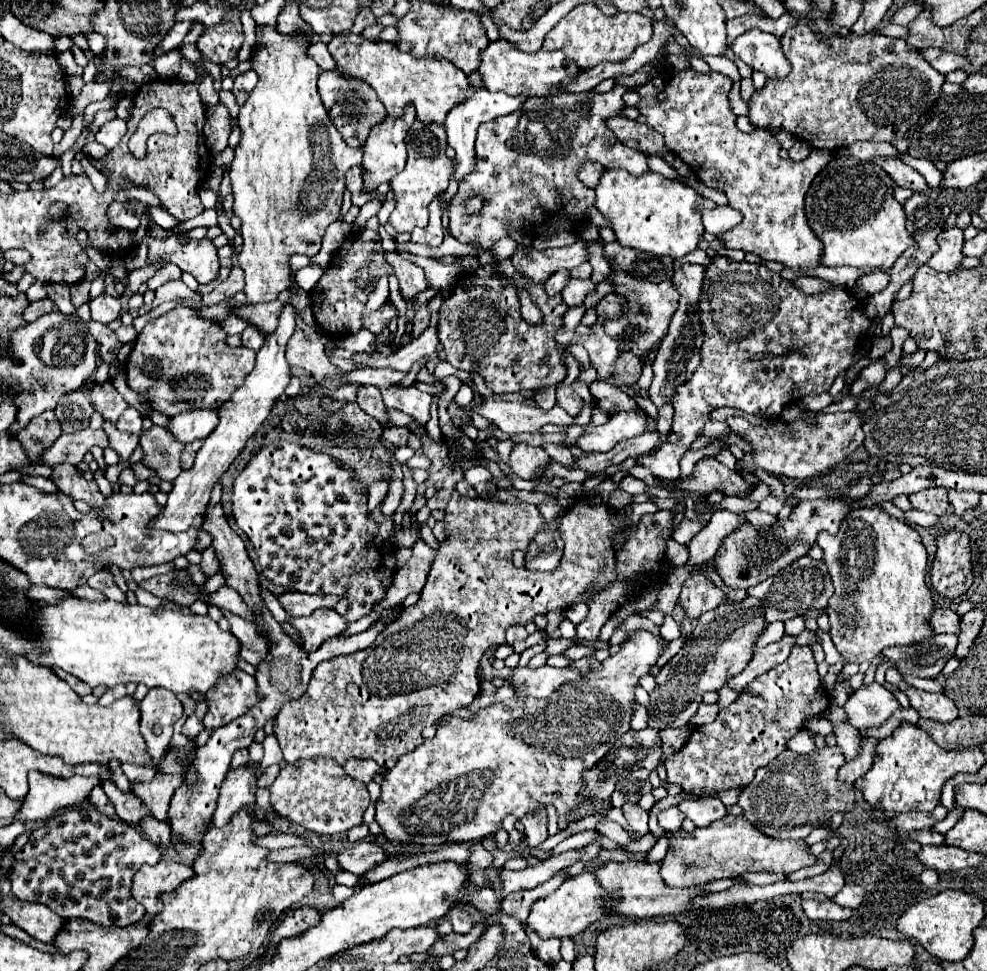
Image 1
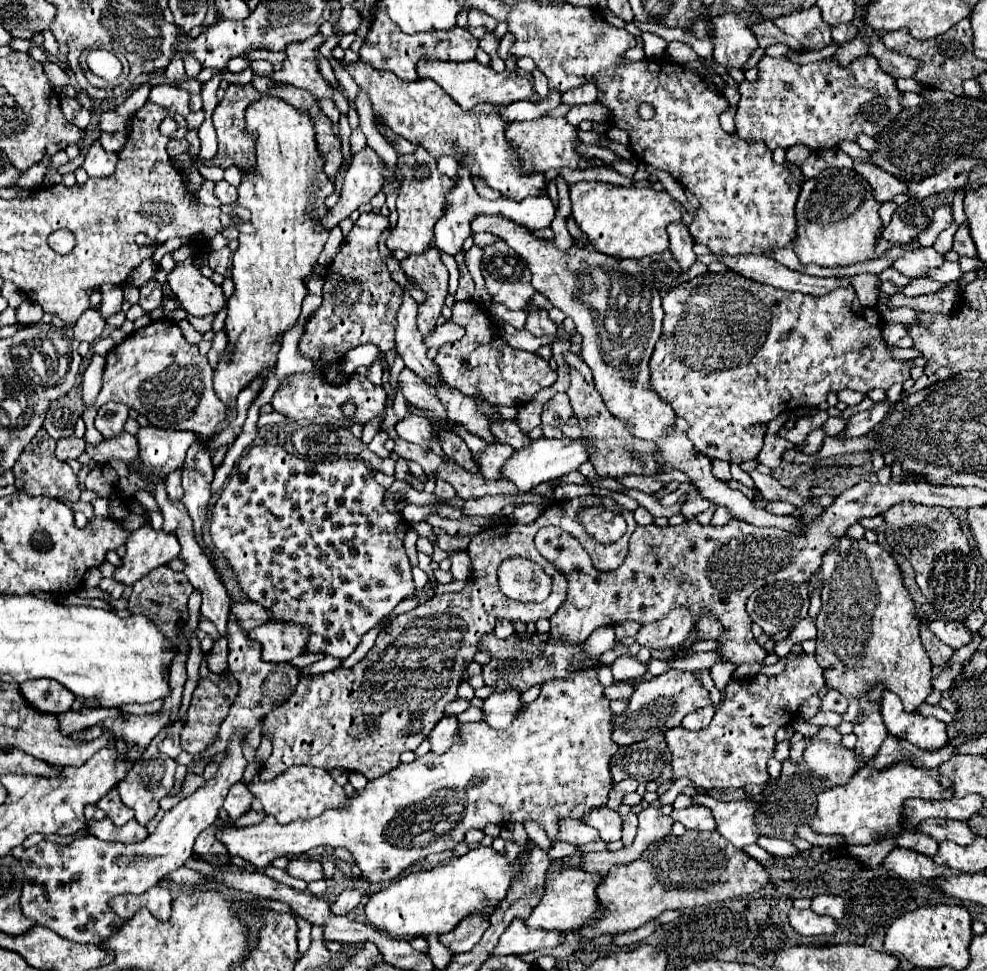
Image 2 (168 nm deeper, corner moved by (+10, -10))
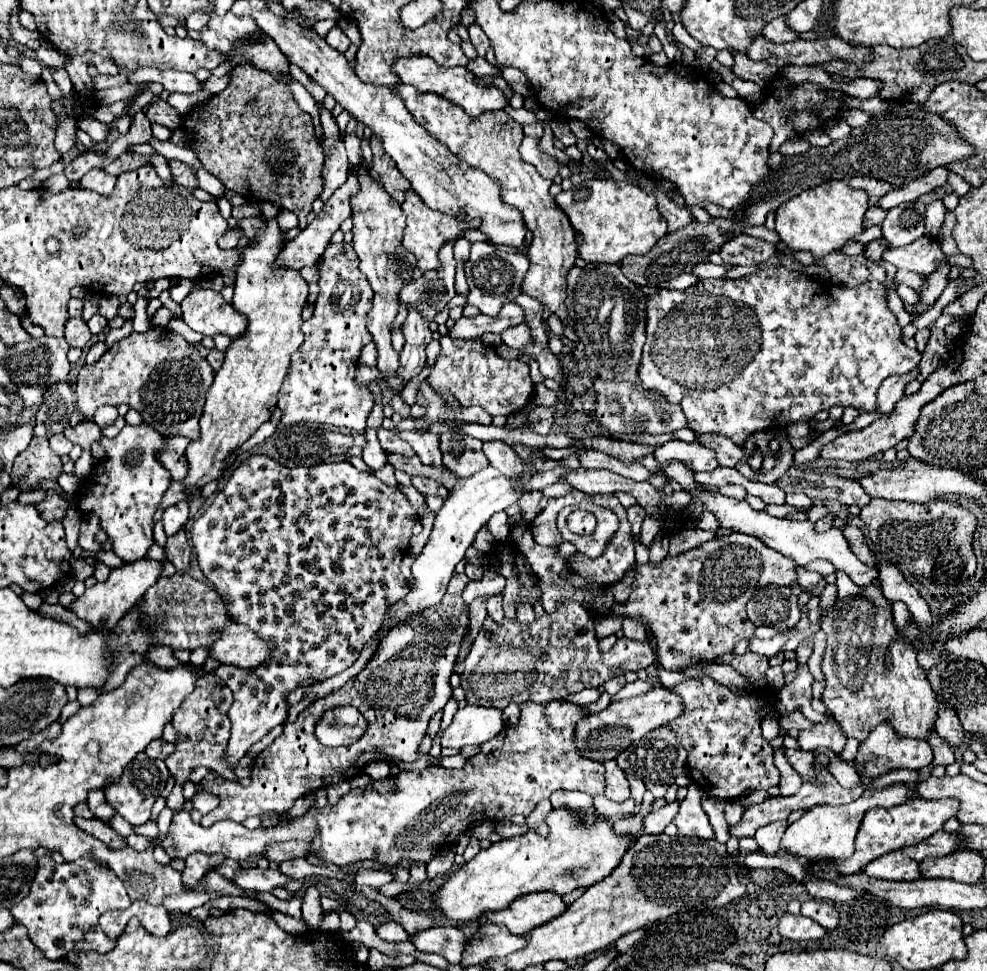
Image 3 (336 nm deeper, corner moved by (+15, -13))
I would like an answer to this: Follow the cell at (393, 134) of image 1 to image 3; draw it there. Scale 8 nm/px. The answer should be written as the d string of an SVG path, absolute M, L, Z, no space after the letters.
M349 172L347 182L345 182L341 188L335 190L335 194L331 196L329 202L325 202L323 210L315 216L315 220L313 220L311 224L307 224L307 228L303 228L293 240L289 240L289 242L285 244L285 248L281 250L281 256L277 258L277 264L287 266L287 268L295 268L295 270L301 270L303 266L315 264L315 262L323 256L323 252L325 252L325 248L327 248L327 244L329 244L333 232L339 230L341 222L351 216L351 196L355 196L355 194L359 192L359 188L361 188L361 186L359 186L359 176L357 176L357 172Z

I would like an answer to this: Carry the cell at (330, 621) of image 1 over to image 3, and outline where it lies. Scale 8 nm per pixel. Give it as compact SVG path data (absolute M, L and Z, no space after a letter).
M229 624L225 636L211 646L211 656L215 660L237 668L255 668L269 660L271 652L271 644L245 624Z

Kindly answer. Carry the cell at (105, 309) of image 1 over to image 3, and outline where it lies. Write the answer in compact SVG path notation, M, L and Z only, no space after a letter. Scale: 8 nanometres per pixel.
M69 318L65 324L65 340L73 348L85 348L91 340L91 330L83 318Z

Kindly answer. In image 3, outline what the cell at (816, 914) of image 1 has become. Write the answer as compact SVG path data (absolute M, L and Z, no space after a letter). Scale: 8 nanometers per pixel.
M785 914L779 920L779 932L781 932L781 936L791 938L791 940L819 940L827 934L825 928L821 928L817 922L813 922L807 916L801 916L801 914L797 914L797 916Z

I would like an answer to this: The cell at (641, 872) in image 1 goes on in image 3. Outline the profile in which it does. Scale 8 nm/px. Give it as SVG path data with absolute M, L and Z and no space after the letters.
M533 892L533 896L521 896L521 900L515 900L501 912L489 912L485 920L503 924L509 928L509 932L525 936L533 928L561 916L567 908L569 906L565 904L563 896L559 896L557 892Z

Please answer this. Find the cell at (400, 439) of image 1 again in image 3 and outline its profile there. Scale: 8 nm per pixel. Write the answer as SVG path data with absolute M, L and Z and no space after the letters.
M379 428L377 430L377 436L379 436L379 442L383 446L385 452L395 452L395 454L401 454L401 456L413 456L413 448L409 448L409 444L405 444L397 432L391 432L391 430L385 430L385 428Z

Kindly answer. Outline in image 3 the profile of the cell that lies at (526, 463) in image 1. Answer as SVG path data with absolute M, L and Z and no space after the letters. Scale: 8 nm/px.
M445 432L441 438L443 464L453 470L459 478L467 478L477 474L479 470L489 466L487 456L483 454L483 442L461 432Z

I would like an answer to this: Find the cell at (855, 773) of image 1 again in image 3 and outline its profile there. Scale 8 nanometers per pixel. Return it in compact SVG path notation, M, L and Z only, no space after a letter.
M837 572L835 586L837 586L837 600L831 606L831 610L823 612L821 616L821 630L827 636L827 648L821 662L823 674L827 678L827 686L823 690L823 702L829 714L835 718L835 722L847 736L857 738L859 742L867 740L869 732L885 720L893 724L899 736L927 738L929 728L937 718L939 704L933 696L931 684L927 682L925 670L921 670L917 662L917 648L913 648L909 640L897 636L899 632L893 622L891 602L883 596L881 582L873 580L869 586L859 586L853 584L853 580L845 572Z

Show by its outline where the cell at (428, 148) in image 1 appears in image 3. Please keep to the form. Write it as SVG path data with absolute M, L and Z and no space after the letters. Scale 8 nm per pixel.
M407 190L405 192L405 202L401 204L401 210L405 212L407 216L407 228L405 228L405 236L403 236L403 248L409 250L415 258L417 258L417 268L421 270L435 270L439 264L437 264L437 252L441 248L441 244L445 240L457 240L461 230L465 228L479 228L481 220L473 219L469 222L461 222L449 214L443 214L439 210L431 210L417 192L413 190Z

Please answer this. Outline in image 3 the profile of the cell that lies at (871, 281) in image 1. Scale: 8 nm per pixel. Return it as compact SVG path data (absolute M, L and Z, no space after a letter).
M701 262L693 268L693 274L699 278L699 280L705 280L705 278L723 278L725 274L729 272L729 268L725 264L713 264L713 262Z

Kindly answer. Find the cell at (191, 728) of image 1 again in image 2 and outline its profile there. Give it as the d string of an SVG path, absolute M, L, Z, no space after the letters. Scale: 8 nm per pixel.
M182 721L172 723L172 727L170 727L170 731L168 731L168 735L166 735L166 739L158 745L158 749L160 749L164 755L172 757L172 759L176 759L178 753L182 751L182 749L180 749L180 731L182 731L182 727L184 727Z

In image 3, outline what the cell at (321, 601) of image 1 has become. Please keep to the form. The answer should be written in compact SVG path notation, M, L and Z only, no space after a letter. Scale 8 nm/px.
M177 572L169 578L157 580L157 584L149 588L149 592L145 592L141 606L145 608L145 616L149 616L149 622L157 624L155 636L159 644L171 648L195 650L199 646L211 646L223 636L227 624L233 622L221 596L211 586L197 582L185 572Z

